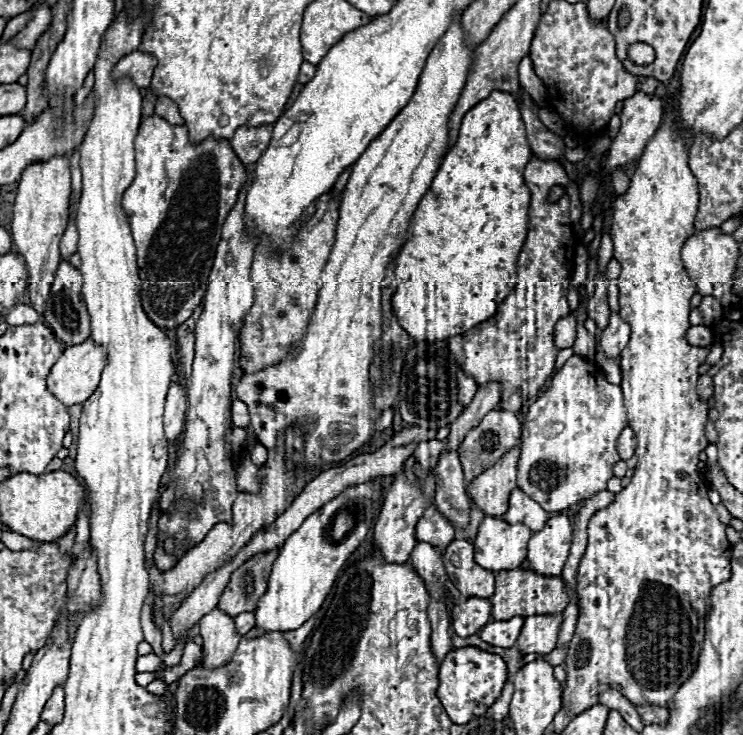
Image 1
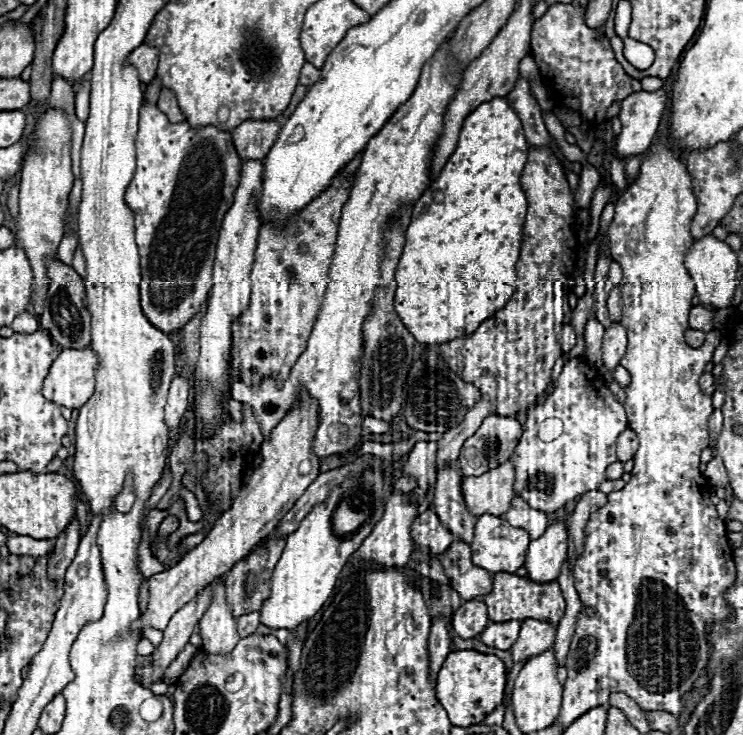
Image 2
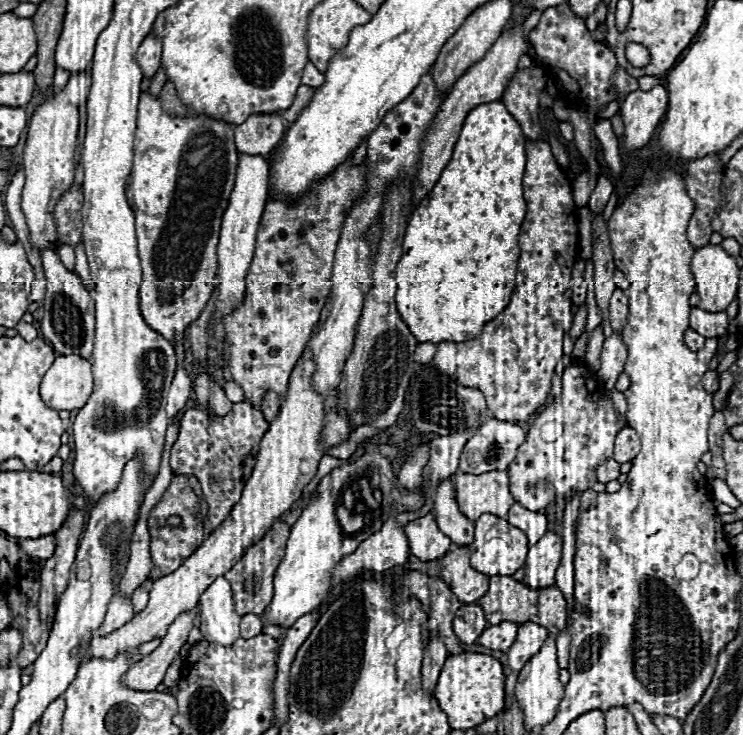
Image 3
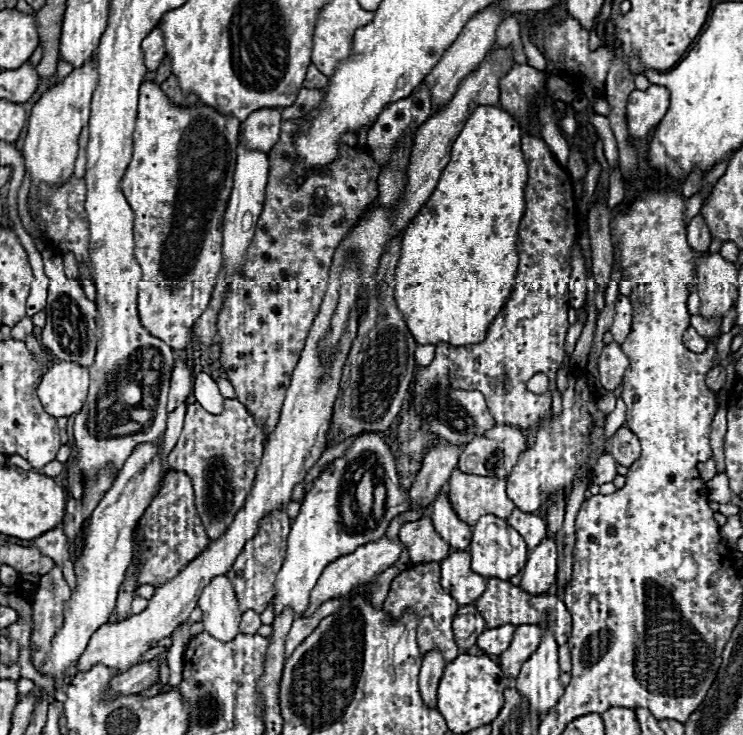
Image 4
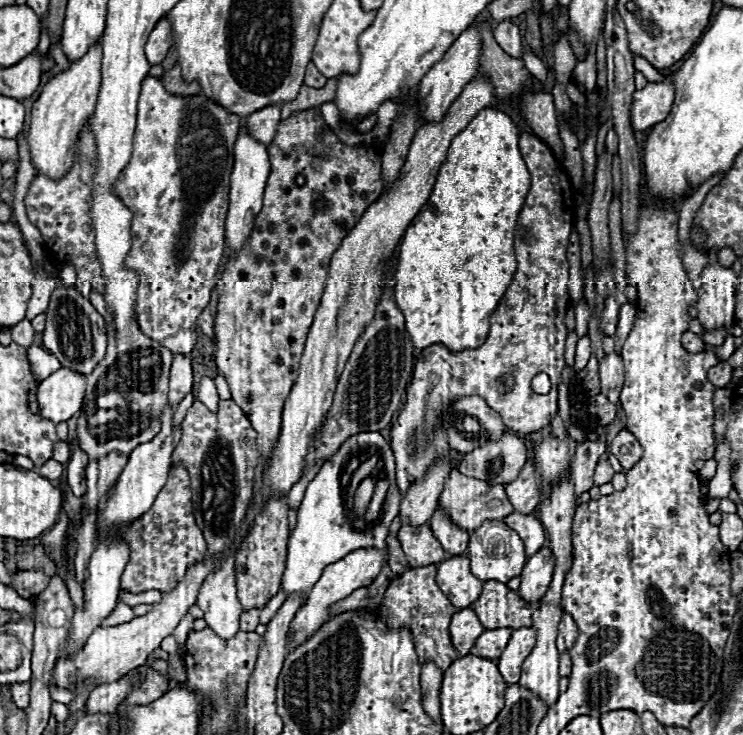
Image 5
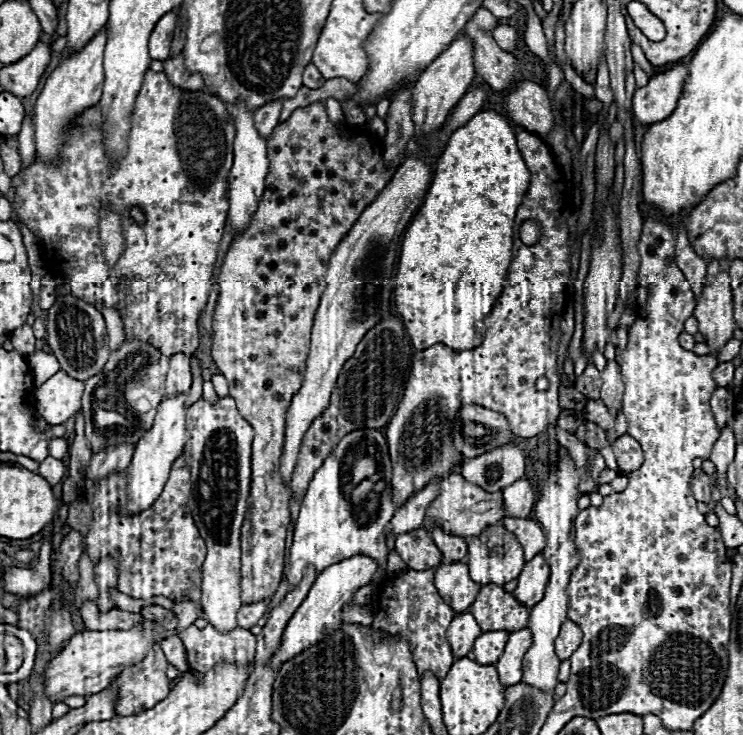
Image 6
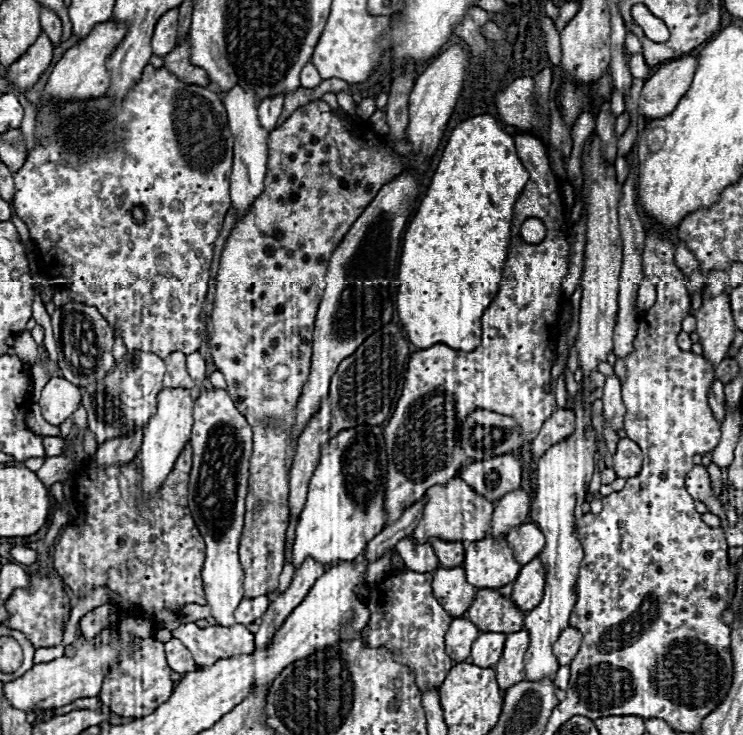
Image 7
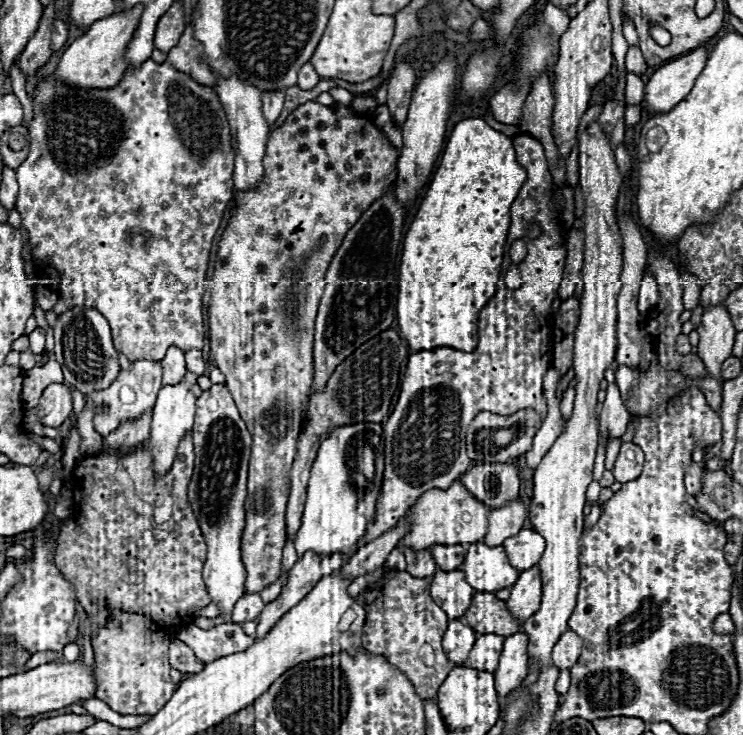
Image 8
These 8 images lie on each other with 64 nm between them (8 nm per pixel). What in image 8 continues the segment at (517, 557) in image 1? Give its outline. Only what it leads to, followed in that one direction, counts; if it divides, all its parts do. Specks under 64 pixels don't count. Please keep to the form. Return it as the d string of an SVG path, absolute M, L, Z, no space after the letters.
M474 542L466 546L466 558L462 562L466 582L478 592L498 592L512 586L518 580L518 570L508 562L504 546L488 546Z

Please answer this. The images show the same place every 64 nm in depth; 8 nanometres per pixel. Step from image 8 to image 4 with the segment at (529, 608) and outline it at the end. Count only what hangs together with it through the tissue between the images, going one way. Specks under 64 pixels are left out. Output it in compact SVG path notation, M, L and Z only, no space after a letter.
M544 538L530 554L528 562L524 566L524 576L520 586L528 594L542 594L550 588L550 584L556 580L556 558L558 548L554 538Z

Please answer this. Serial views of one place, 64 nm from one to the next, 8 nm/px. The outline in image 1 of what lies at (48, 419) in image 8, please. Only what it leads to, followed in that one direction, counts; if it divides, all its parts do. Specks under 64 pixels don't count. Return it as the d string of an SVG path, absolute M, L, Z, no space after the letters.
M92 338L84 340L82 344L74 344L68 346L62 356L58 358L58 362L52 366L52 372L48 374L48 390L66 406L74 406L80 404L84 400L88 400L88 396L94 392L98 380L100 380L100 372L104 368L104 360L106 360L106 350L104 346L98 346Z

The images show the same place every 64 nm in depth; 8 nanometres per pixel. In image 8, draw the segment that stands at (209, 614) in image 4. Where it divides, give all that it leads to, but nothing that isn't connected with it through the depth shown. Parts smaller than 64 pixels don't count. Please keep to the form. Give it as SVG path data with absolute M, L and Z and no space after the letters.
M214 384L198 396L192 440L196 462L192 482L188 484L188 500L208 544L202 578L212 602L220 610L218 616L232 618L234 604L244 596L246 570L240 560L240 538L244 530L246 476L252 438L224 384Z

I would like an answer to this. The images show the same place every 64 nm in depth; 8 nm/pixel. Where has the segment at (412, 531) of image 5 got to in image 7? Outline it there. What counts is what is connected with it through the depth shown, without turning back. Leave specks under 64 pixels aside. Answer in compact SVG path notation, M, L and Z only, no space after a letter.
M406 536L396 544L396 552L400 554L408 570L424 574L438 568L438 556L430 546L430 542L418 544L412 536Z

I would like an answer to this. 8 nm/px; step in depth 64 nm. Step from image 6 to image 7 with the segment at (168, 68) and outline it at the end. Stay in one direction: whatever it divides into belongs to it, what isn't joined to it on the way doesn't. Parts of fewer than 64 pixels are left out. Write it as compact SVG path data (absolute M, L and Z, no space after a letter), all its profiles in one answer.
M182 42L168 56L164 56L164 68L168 68L178 80L182 80L186 84L196 84L202 88L206 88L210 84L208 76L202 68L192 68L188 42Z

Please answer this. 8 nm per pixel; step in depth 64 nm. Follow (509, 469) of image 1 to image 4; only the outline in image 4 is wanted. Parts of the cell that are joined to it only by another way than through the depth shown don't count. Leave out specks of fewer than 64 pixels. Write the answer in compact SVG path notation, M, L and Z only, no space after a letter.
M456 468L448 482L448 498L454 512L474 526L484 514L508 518L516 506L506 494L506 480L498 476L472 476Z

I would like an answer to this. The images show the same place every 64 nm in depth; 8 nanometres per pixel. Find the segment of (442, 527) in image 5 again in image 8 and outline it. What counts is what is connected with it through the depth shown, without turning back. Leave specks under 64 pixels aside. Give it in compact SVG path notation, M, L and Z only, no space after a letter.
M434 544L432 548L432 556L438 564L440 570L458 570L460 564L464 562L464 548L462 546L444 546L444 544Z

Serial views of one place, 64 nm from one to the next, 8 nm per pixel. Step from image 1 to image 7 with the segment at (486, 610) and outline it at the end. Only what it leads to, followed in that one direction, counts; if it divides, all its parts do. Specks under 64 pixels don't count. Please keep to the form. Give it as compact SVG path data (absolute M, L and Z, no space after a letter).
M468 616L454 618L448 632L446 632L446 652L452 656L454 662L464 662L470 656L472 640L480 636L480 630L472 624Z

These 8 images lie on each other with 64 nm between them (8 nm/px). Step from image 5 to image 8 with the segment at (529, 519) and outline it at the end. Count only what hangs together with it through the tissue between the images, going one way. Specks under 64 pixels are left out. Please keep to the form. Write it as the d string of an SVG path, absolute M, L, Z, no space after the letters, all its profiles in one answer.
M522 528L516 536L504 540L504 548L508 552L510 564L520 572L524 572L534 564L538 564L544 552L544 538L532 528Z

